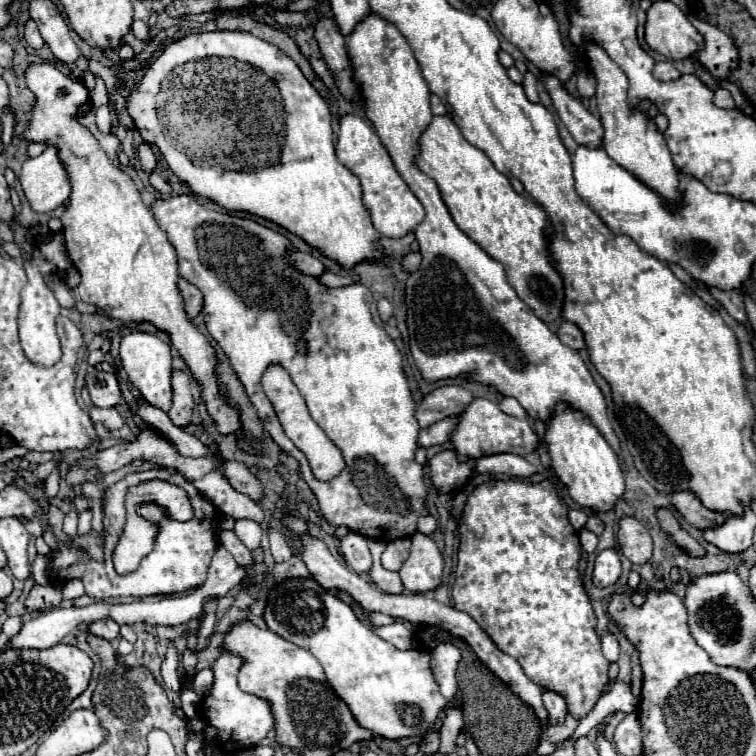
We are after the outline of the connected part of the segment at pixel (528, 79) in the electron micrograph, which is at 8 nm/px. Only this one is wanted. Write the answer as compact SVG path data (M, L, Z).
M528 71L524 74L522 86L527 98L533 103L539 103L539 95L536 88L537 82L537 78L531 72Z

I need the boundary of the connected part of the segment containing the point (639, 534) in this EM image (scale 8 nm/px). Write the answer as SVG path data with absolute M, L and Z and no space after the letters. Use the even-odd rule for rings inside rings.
M623 516L619 520L617 540L619 540L621 552L633 564L645 564L651 560L651 554L653 554L651 536L649 536L647 528L635 516Z

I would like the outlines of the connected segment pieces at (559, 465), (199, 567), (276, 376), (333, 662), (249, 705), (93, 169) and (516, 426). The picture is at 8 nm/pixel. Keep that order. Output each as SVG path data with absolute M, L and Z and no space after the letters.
M559 402L545 422L545 444L553 470L577 504L591 510L609 510L615 506L617 498L625 492L619 456L585 412L567 402Z
M177 474L177 486L183 488L193 504L193 518L187 522L175 522L163 516L163 512L157 512L157 518L161 520L161 534L155 542L155 550L147 554L139 568L127 576L119 576L113 568L113 550L105 550L105 562L91 560L85 552L59 544L59 552L51 554L51 578L55 584L63 584L71 578L81 578L85 584L85 594L93 598L109 598L109 596L157 596L157 594L179 594L189 588L197 588L203 584L207 576L207 568L211 562L211 556L217 548L217 522L221 518L221 512L201 496L195 486L185 480L181 474Z
M269 364L263 378L261 378L261 386L267 394L267 398L271 400L275 412L277 412L277 418L285 430L285 434L293 440L293 444L307 456L309 464L311 464L311 470L313 474L319 478L319 480L331 480L335 478L343 468L345 468L345 460L343 460L343 454L339 452L339 448L335 448L335 444L331 444L331 438L319 428L319 424L315 424L315 420L311 418L309 410L307 410L307 404L303 400L303 396L299 394L297 386L293 384L289 372L281 366L281 364Z
M287 578L277 582L267 596L263 620L281 638L309 650L325 670L325 676L335 694L349 706L361 728L385 738L425 736L431 724L437 720L437 712L445 708L445 698L439 692L439 684L429 668L429 652L423 650L397 650L387 640L379 638L369 626L365 626L349 604L339 600L335 594L319 588L313 578Z
M223 652L213 664L215 684L213 684L211 692L205 696L203 706L201 706L203 718L211 726L215 726L217 730L227 730L227 736L229 736L227 744L231 744L231 750L243 750L249 746L257 746L269 734L269 730L275 728L271 704L255 694L247 694L247 692L239 690L237 670L239 670L239 658Z
M55 68L55 106L37 100L31 110L29 126L21 134L27 142L43 142L45 146L59 148L59 158L67 170L71 196L61 222L67 254L81 274L77 294L83 302L99 306L111 318L123 322L149 320L159 330L167 332L193 372L193 378L199 382L207 412L217 422L217 430L221 434L237 432L239 414L223 400L215 378L215 350L189 322L183 310L183 298L177 288L179 270L175 248L159 228L151 210L143 204L131 176L117 168L107 158L97 138L73 118L87 98L87 88L81 82L67 78Z
M475 398L461 414L455 426L455 432L451 432L451 444L459 454L481 458L489 454L501 454L501 452L513 452L513 454L529 454L537 448L537 434L531 430L527 420L519 420L515 416L509 416L501 412L499 404L487 400L487 398Z

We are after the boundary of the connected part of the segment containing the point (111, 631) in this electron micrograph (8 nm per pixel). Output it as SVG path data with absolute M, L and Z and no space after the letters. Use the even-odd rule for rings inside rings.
M103 618L103 620L97 620L91 624L89 628L91 634L99 636L99 638L105 638L105 640L113 640L119 636L119 624L115 624L115 620L111 618Z

